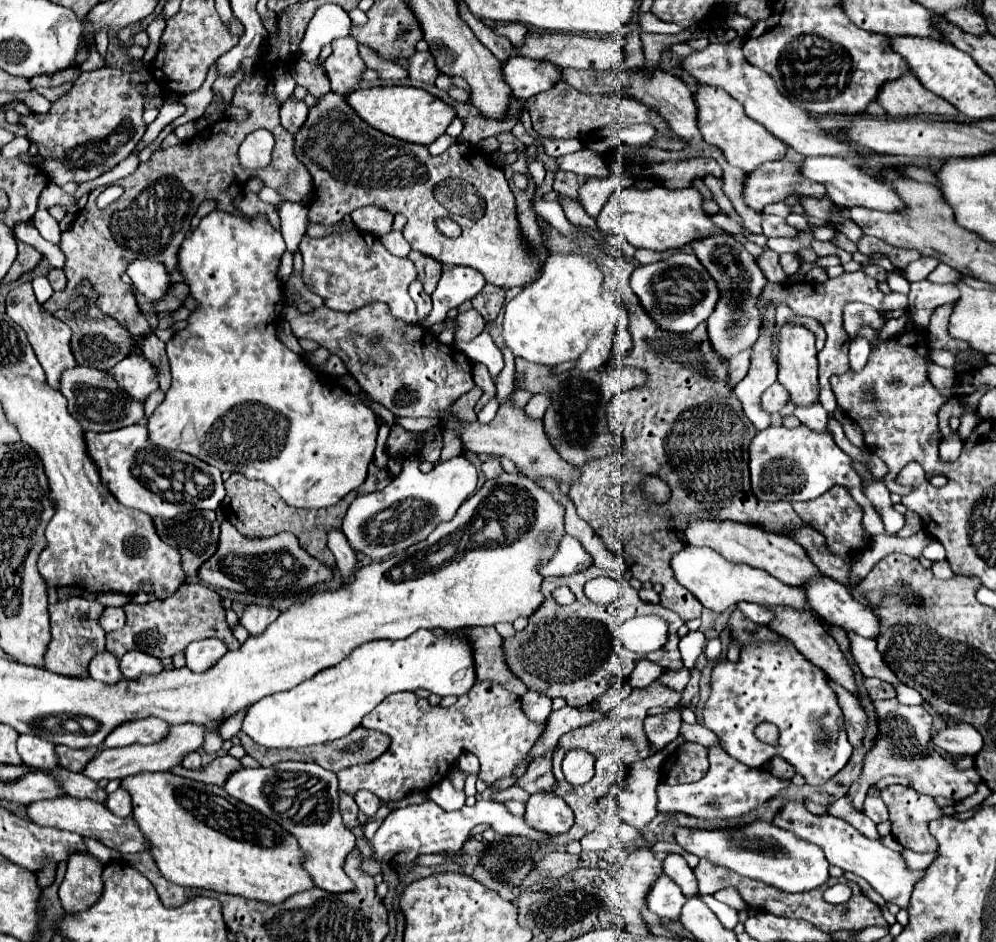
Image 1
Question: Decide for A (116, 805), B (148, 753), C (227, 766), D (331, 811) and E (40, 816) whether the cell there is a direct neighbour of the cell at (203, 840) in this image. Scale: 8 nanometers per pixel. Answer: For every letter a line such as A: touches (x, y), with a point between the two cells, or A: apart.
A: touches (130, 798)
B: touches (146, 770)
C: touches (195, 779)
D: touches (279, 826)
E: touches (140, 832)

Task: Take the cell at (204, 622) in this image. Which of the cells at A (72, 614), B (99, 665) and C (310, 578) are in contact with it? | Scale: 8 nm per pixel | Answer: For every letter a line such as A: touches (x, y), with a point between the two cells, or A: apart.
A: touches (104, 642)
B: touches (113, 654)
C: touches (206, 584)

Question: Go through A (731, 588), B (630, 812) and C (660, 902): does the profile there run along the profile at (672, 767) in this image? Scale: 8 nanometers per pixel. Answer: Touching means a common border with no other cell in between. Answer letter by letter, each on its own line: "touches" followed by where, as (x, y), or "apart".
A: apart
B: touches (665, 757)
C: apart

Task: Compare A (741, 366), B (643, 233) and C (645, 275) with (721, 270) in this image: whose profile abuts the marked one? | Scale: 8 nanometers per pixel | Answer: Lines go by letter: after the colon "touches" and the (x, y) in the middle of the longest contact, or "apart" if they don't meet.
A: touches (739, 351)
B: touches (709, 237)
C: touches (715, 282)

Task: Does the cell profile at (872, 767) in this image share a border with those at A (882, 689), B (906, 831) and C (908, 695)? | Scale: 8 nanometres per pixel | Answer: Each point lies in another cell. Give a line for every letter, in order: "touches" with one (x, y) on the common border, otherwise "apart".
A: touches (884, 698)
B: touches (920, 792)
C: touches (907, 704)

